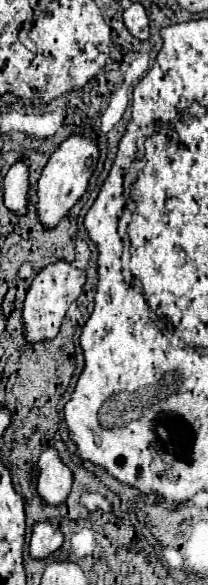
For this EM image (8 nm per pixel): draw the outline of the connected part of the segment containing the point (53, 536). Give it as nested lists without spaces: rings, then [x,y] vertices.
[[[40,522],[32,528],[30,536],[30,556],[32,558],[48,558],[54,550],[58,550],[64,542],[64,536],[50,522]]]

